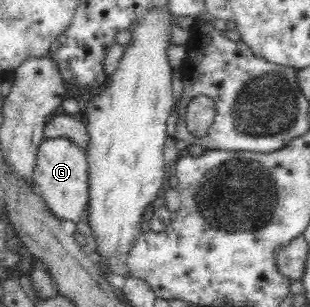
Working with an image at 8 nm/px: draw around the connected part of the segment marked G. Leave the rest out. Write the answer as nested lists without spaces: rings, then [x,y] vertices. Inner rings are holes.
[[[44,137],[38,147],[34,170],[36,190],[56,217],[78,222],[88,200],[88,159],[84,149],[64,137]]]

